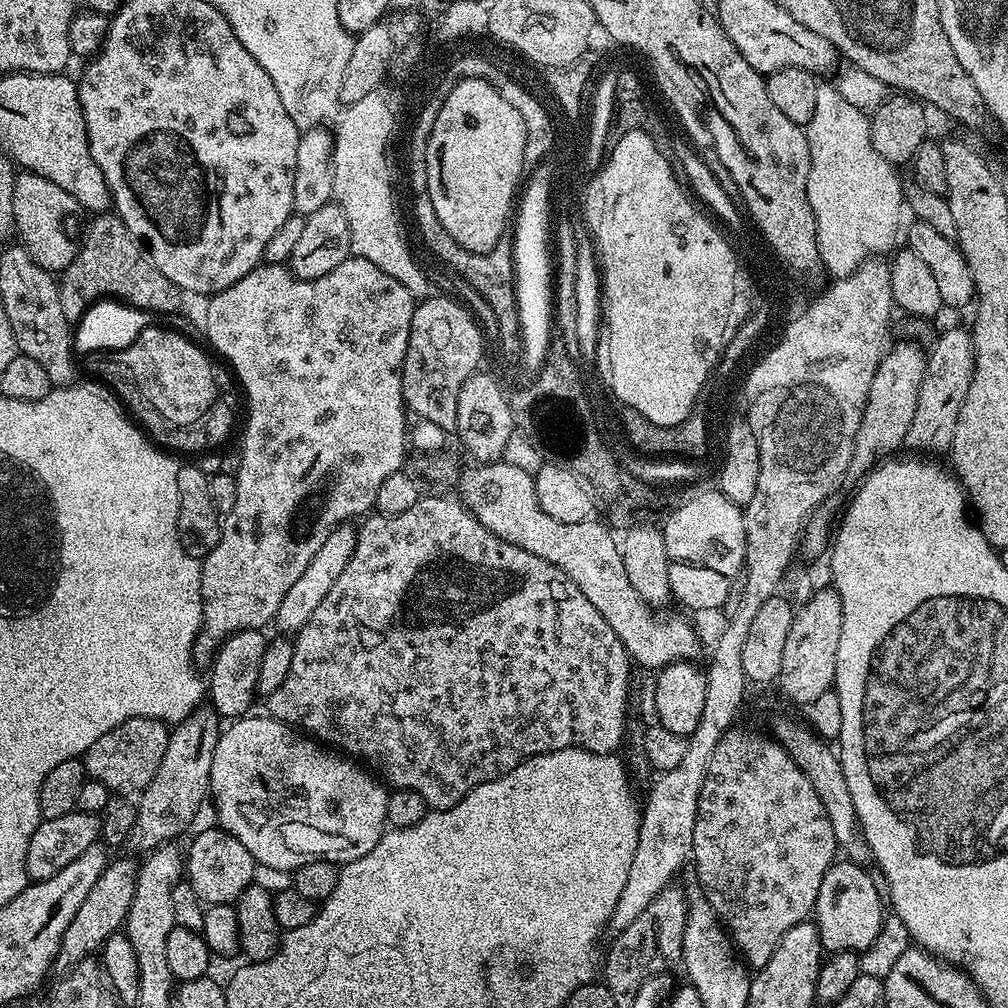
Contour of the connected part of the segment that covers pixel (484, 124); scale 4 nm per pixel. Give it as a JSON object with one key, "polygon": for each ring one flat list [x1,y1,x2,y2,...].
{"polygon":[[467,77,453,86,434,120,426,146,425,162,430,202,434,202,436,212,440,212,442,228,446,234,450,234,450,238,454,238,454,242,458,242,458,246,471,252,489,252,505,235,517,199,512,191,512,183,520,173,521,146,522,114,518,114,518,110,506,102,506,98,490,81]]}

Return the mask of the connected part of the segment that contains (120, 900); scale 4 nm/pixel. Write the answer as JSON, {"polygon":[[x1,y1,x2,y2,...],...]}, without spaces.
{"polygon":[[124,854,121,860,109,859,107,866,98,878,98,882,94,882,90,894,86,894,82,906,78,906,78,914,74,914,70,926,66,926,66,934,62,934,62,942,54,965,57,973,66,973,75,964,95,957,104,947,106,938,110,938,110,934,121,931,125,927,130,902,134,902,136,873,138,871,137,861,134,862,131,859,135,860,128,854]]}

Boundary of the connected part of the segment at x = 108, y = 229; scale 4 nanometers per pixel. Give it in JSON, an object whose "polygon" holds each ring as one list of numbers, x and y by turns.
{"polygon":[[96,214,91,217,88,229,84,232,84,249,77,251,75,258,59,273,58,283,60,286,60,297,62,298,62,311,65,312,69,322,79,322,86,314,89,307,100,300,123,301,133,308,139,308,147,314,153,312,176,312,180,308,182,293,158,266,148,256,139,240,130,234,130,230,122,222,122,218,115,214]]}

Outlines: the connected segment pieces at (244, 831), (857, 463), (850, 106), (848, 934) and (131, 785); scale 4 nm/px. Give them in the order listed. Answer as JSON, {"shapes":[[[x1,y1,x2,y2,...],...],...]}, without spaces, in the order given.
{"shapes":[[[267,714,256,715,233,719,229,723,232,725,221,731,218,746,214,746,214,766,210,766,210,800,216,803,219,827,238,838,238,842,250,850,257,865,265,864,282,874,291,873,315,860,329,860,334,865,343,866,362,858,362,854,370,854,388,824,385,785,375,775,367,776,363,772,365,769,347,755,321,746,293,725]],[[916,344,891,345,880,359,874,382,870,382,870,394,866,398,866,410,856,435,856,449,852,455,852,468,871,470,876,467,878,458,888,458,904,448,906,430,910,430,910,421,914,418,914,409,918,406,918,390,924,377,925,353,920,353]],[[826,82,818,83,818,103,814,106,814,118,806,126,808,133,808,145,810,146,810,178,806,182,806,194,810,198,810,206,814,210,814,218,816,219,816,237,818,238,818,250,820,251,820,263,823,271,828,271,832,278,841,280,850,274,854,274,854,270,858,270,858,266,862,266,865,260,875,257,876,252,884,252,896,240,896,232,901,231,902,224,896,221,896,208,904,208,904,198,902,198,902,184,896,174,897,169,890,165,880,154,874,149,874,144,870,137,871,119,848,98,840,92,832,92,830,85]],[[834,862,818,886,818,898,814,909,814,923,820,934,820,946,825,953,855,952,861,954,878,938,886,915,882,892,863,872,856,862]],[[145,716,130,718,114,726,114,730,106,730,106,734,102,734,102,738,88,748,82,757,84,771,91,779,102,782,102,786,106,786,113,794,139,794,152,781,154,774,158,774,158,765,166,755,169,731,169,725,162,720]]]}

